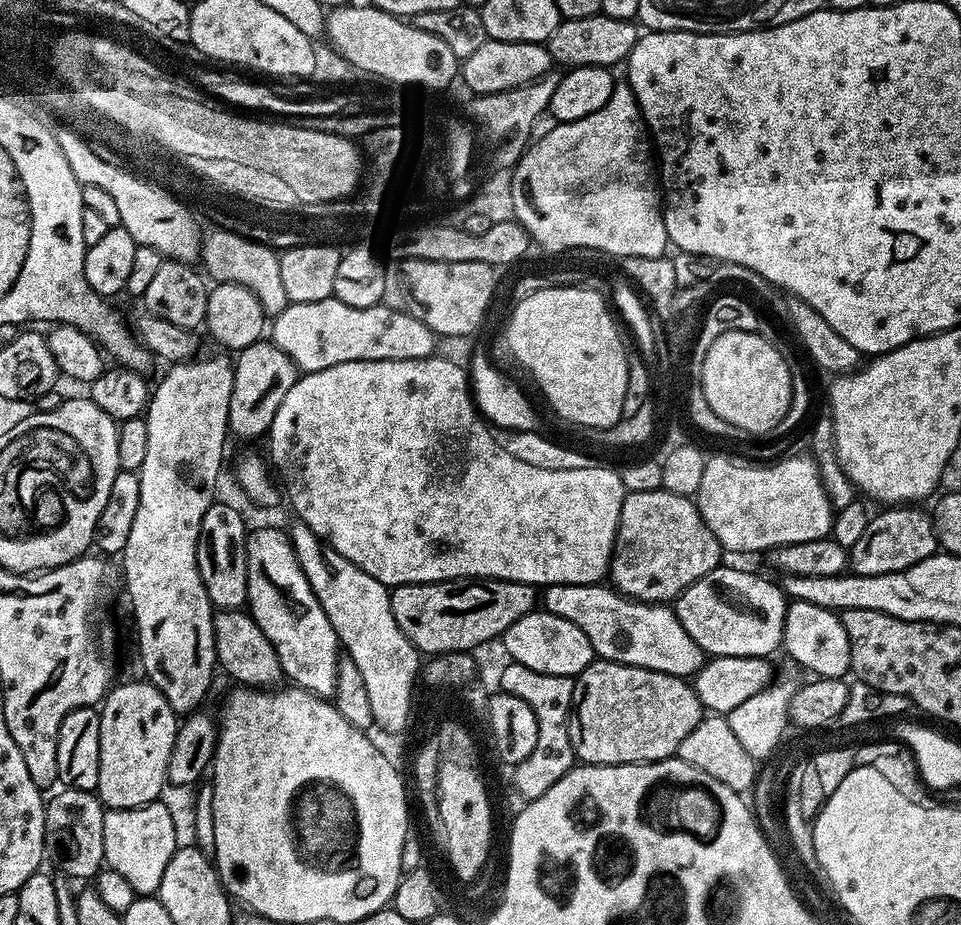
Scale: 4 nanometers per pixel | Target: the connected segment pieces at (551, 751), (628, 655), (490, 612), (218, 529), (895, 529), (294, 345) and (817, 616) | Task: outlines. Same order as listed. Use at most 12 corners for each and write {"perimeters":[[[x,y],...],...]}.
{"perimeters":[[[515,662],[501,689],[538,718],[538,746],[514,768],[536,800],[574,766],[571,676]],[[603,583],[547,585],[542,608],[601,660],[695,677],[705,652],[671,607]],[[397,584],[394,622],[426,654],[471,653],[538,604],[533,585]],[[211,504],[196,543],[213,609],[248,602],[242,514]],[[920,506],[873,515],[850,549],[855,575],[894,574],[938,551]],[[289,302],[270,340],[305,373],[426,358],[407,310]],[[792,600],[783,651],[816,678],[845,679],[850,638],[837,613]]]}

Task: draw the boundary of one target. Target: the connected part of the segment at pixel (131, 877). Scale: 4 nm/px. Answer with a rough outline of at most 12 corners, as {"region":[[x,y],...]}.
{"region":[[164,802],[104,813],[104,864],[159,893],[177,847]]}

